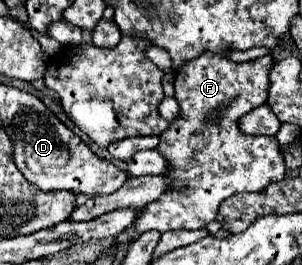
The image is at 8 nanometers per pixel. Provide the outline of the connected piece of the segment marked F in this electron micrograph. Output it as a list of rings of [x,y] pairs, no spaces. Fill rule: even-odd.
[[[203,53],[195,61],[185,63],[179,73],[175,75],[175,99],[179,101],[179,115],[177,121],[171,121],[167,131],[161,133],[159,153],[167,159],[169,169],[163,173],[171,179],[171,189],[165,191],[159,199],[151,201],[147,207],[143,207],[135,219],[135,223],[129,227],[129,231],[123,231],[115,237],[115,243],[127,243],[143,235],[145,231],[171,231],[171,229],[203,229],[209,221],[217,217],[217,209],[221,201],[235,193],[245,191],[263,191],[263,187],[281,181],[285,177],[285,161],[279,153],[279,143],[275,137],[249,137],[239,131],[237,121],[241,115],[249,113],[251,109],[263,105],[267,101],[269,91],[269,71],[273,67],[273,57],[265,55],[253,61],[235,63],[227,57]]]

